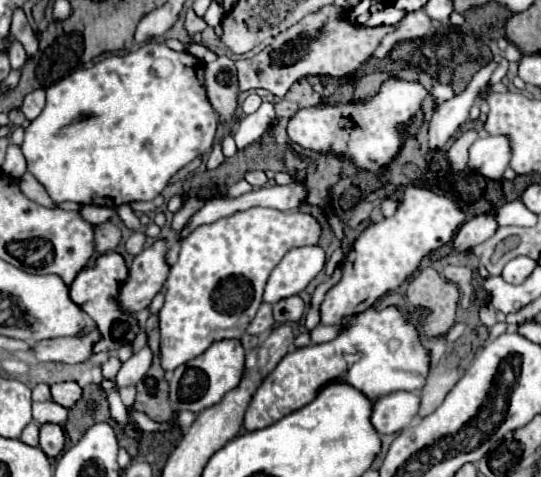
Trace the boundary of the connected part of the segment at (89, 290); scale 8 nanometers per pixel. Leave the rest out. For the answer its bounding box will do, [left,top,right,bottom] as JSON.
[70,252,136,352]

